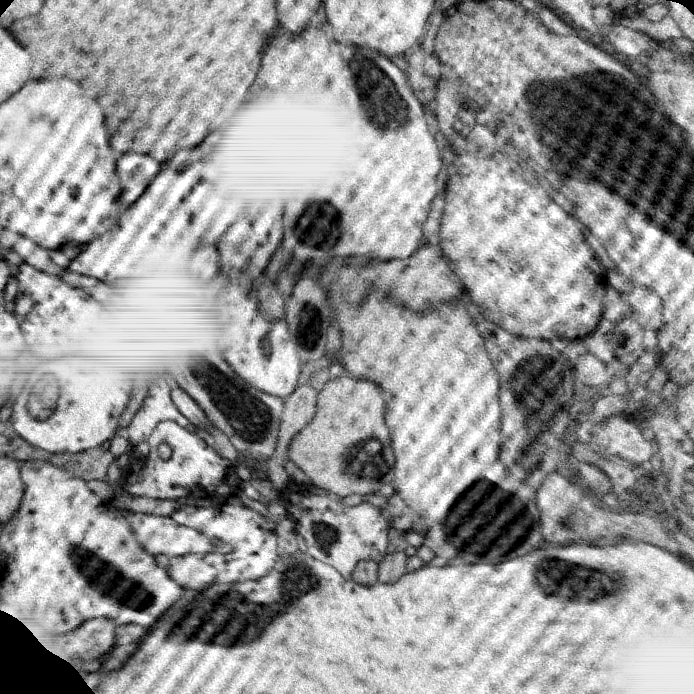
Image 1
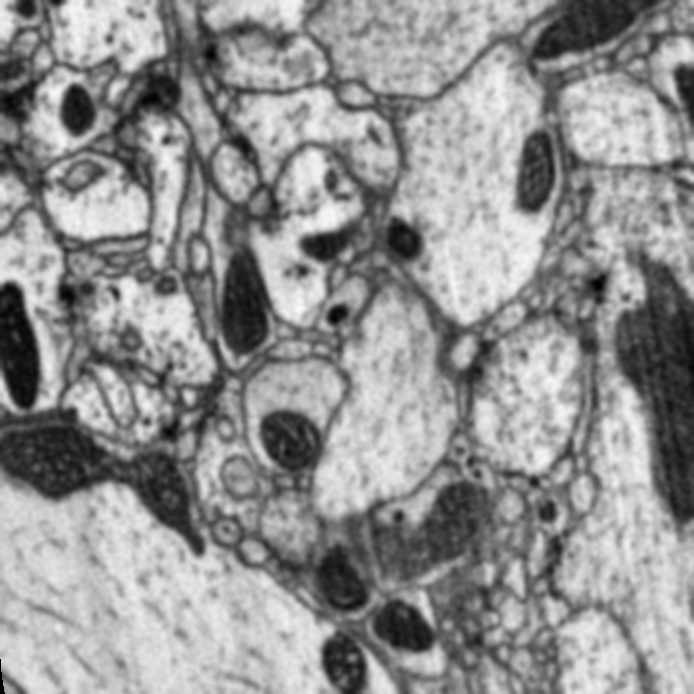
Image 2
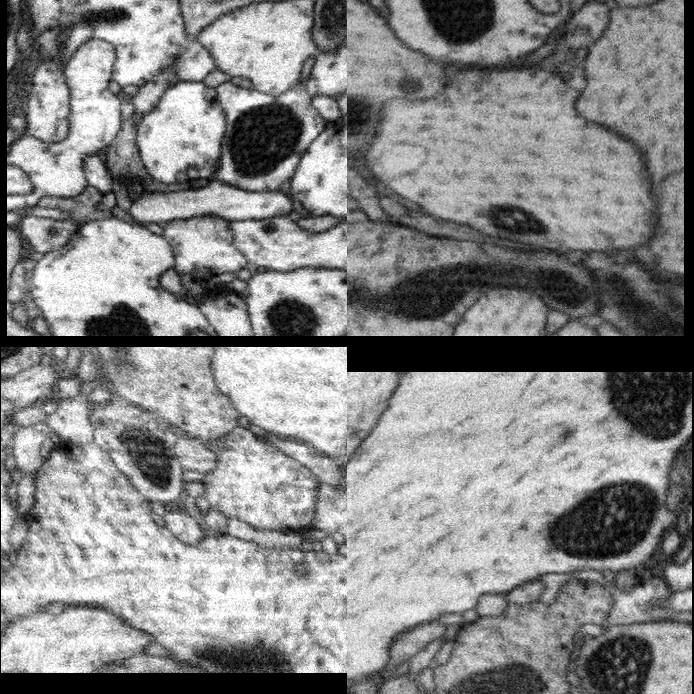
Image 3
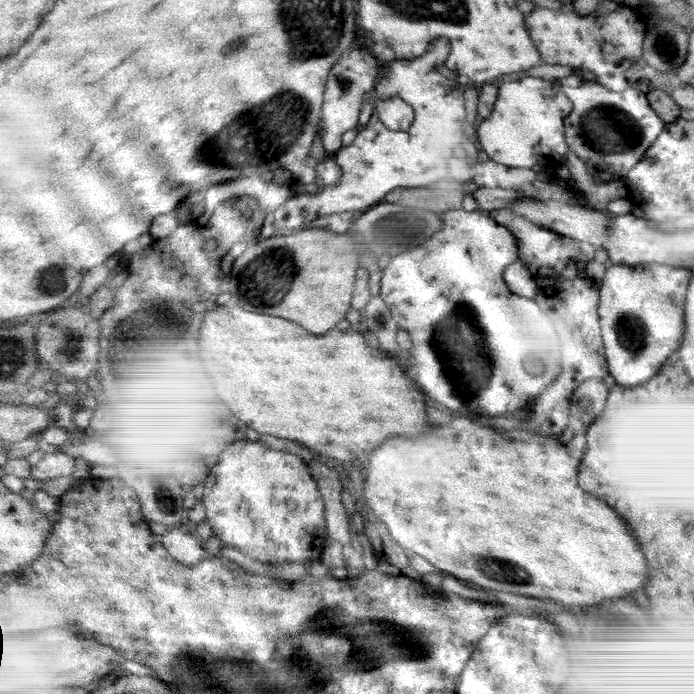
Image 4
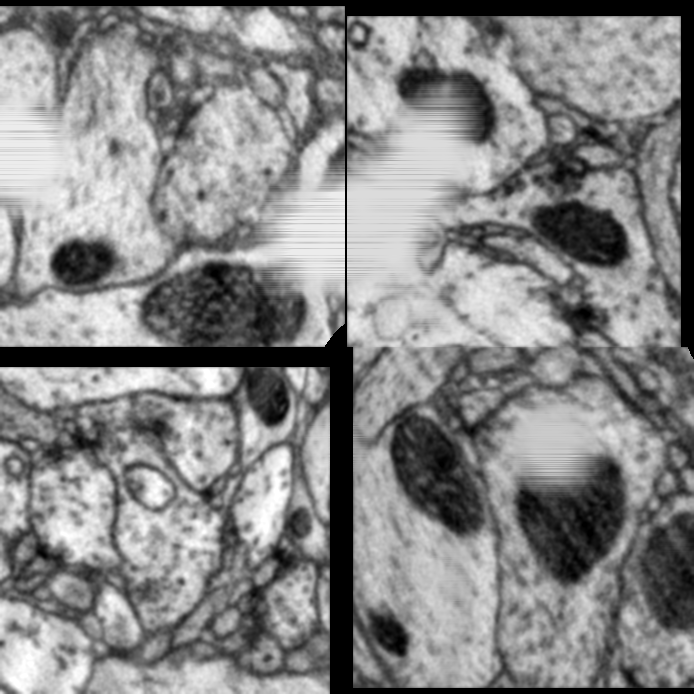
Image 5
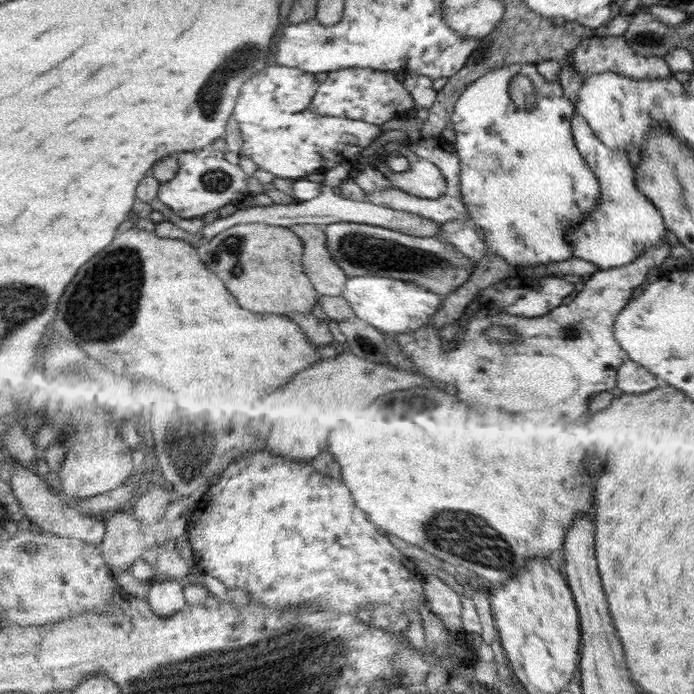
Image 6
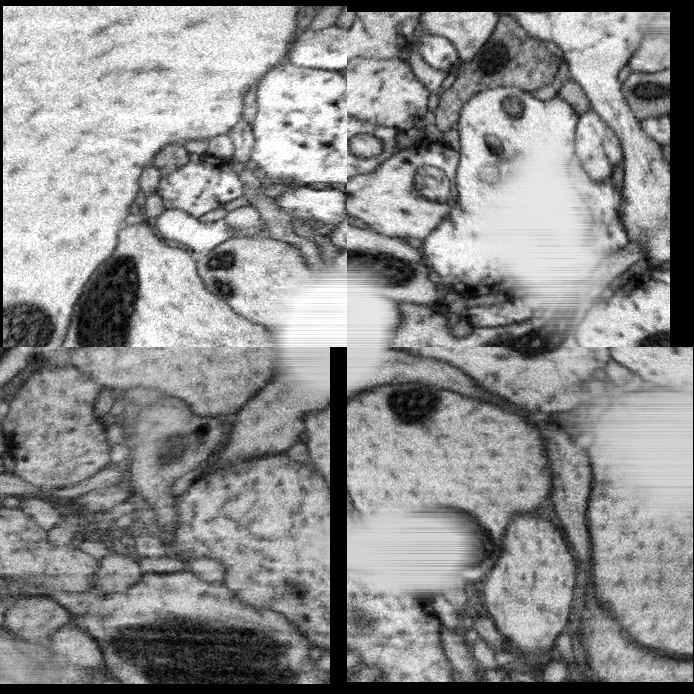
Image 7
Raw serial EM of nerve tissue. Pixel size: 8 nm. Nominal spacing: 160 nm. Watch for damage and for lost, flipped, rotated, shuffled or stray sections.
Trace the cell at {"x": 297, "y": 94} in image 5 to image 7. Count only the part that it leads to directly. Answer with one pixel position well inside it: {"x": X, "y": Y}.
{"x": 48, "y": 516}

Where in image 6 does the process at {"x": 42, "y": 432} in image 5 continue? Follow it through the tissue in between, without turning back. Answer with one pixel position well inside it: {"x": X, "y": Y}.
{"x": 519, "y": 37}

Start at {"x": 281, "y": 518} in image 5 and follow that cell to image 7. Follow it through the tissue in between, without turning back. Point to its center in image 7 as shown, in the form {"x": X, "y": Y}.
{"x": 311, "y": 201}

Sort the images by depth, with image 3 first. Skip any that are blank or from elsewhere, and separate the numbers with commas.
3, 4, 2, 1, 6, 7, 5

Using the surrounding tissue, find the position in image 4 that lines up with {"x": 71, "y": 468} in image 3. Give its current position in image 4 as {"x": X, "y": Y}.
{"x": 85, "y": 496}

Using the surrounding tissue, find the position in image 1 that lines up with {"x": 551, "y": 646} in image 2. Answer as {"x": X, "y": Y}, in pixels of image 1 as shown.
{"x": 691, "y": 442}

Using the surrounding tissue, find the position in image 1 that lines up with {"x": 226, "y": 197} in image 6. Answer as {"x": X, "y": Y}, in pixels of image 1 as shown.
{"x": 332, "y": 519}

